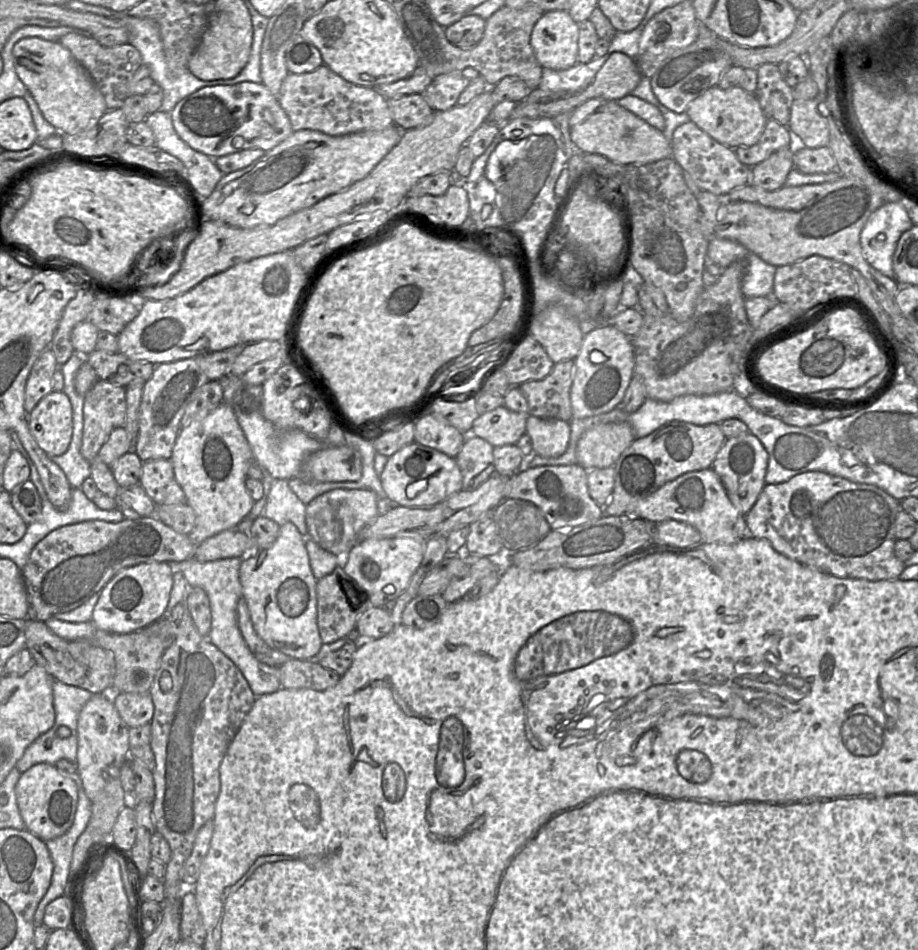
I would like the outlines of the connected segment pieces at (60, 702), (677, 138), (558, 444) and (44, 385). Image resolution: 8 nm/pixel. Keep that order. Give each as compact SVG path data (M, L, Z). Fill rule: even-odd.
M54 680L52 685L53 707L55 721L53 726L44 734L39 736L25 750L23 756L16 763L16 768L23 773L37 763L47 763L55 766L60 759L66 759L76 766L77 760L77 722L78 716L84 705L91 699L93 694L85 689L67 685L58 680Z
M691 121L674 130L671 147L674 160L702 191L721 195L751 183L751 168L739 161L735 150L716 141Z
M528 415L526 433L532 440L533 452L545 458L561 456L570 440L570 422L560 419L543 419Z
M46 348L33 364L24 391L24 410L30 414L37 403L52 389L52 377L58 369L51 349Z

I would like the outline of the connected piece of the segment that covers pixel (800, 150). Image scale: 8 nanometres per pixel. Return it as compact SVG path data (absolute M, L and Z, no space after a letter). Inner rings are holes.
M795 146L794 167L805 174L829 173L836 170L836 159L827 146L808 148Z

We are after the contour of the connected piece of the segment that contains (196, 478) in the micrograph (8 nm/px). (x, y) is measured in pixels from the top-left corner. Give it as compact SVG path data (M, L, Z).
M223 401L207 414L198 414L186 427L180 429L172 449L170 462L176 481L183 490L186 503L195 513L195 525L189 539L199 545L206 539L225 530L235 529L251 512L254 500L245 486L247 470L254 457L240 428L233 409Z

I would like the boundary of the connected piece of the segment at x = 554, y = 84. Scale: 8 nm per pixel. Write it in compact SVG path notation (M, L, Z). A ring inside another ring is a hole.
M609 51L602 57L594 57L588 63L577 62L566 70L542 68L542 78L538 88L553 92L580 92L592 83L608 53Z

